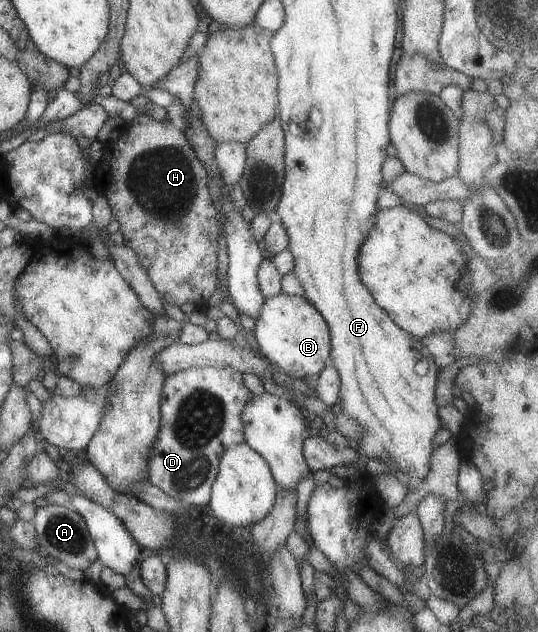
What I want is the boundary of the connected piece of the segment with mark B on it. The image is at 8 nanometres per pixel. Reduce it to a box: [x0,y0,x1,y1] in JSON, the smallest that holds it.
[254,292,331,378]

